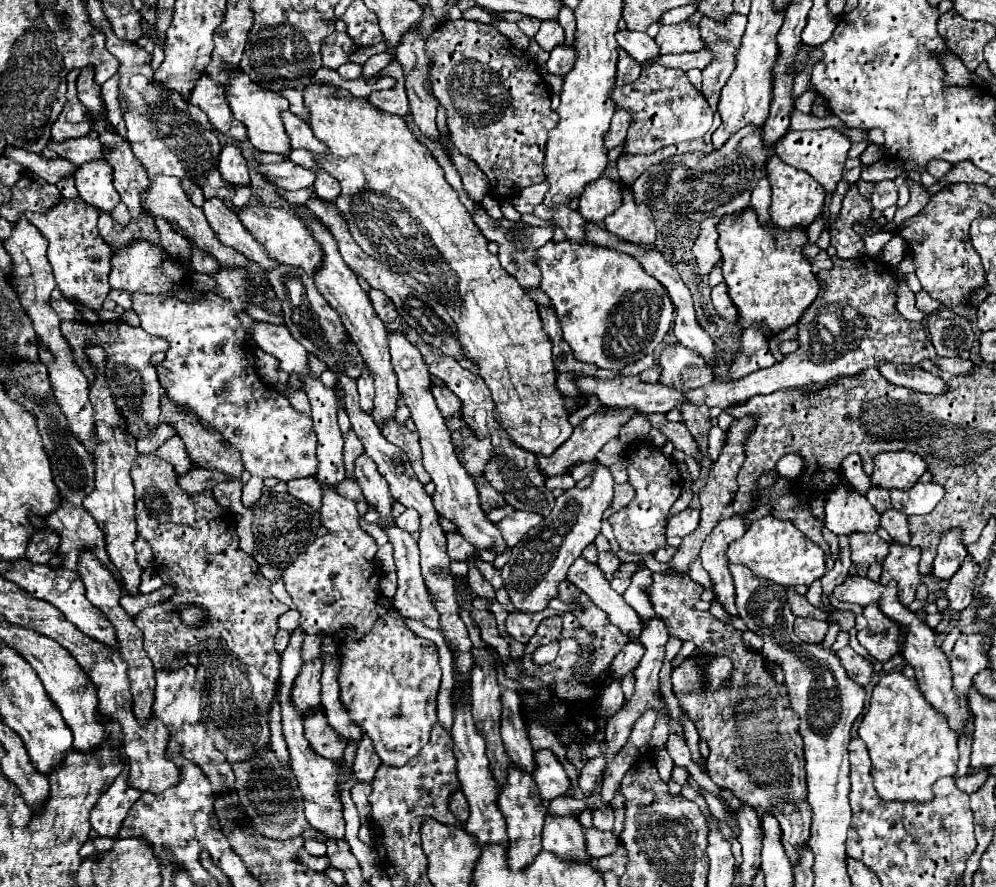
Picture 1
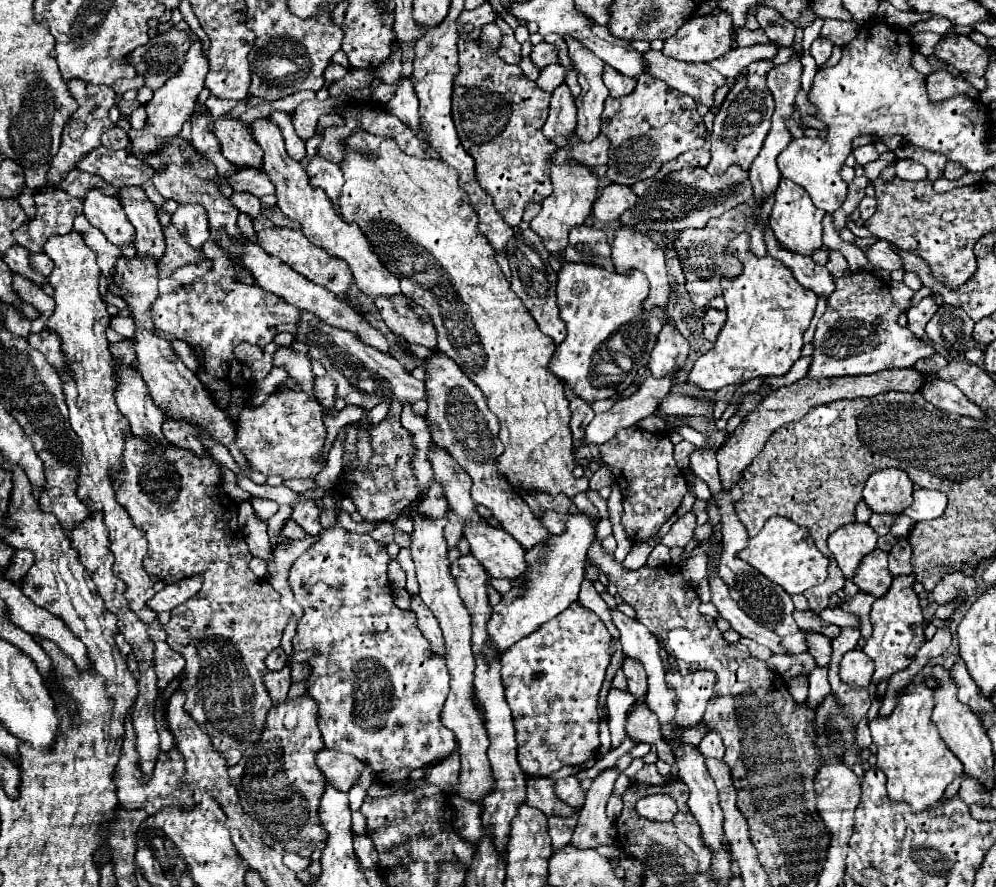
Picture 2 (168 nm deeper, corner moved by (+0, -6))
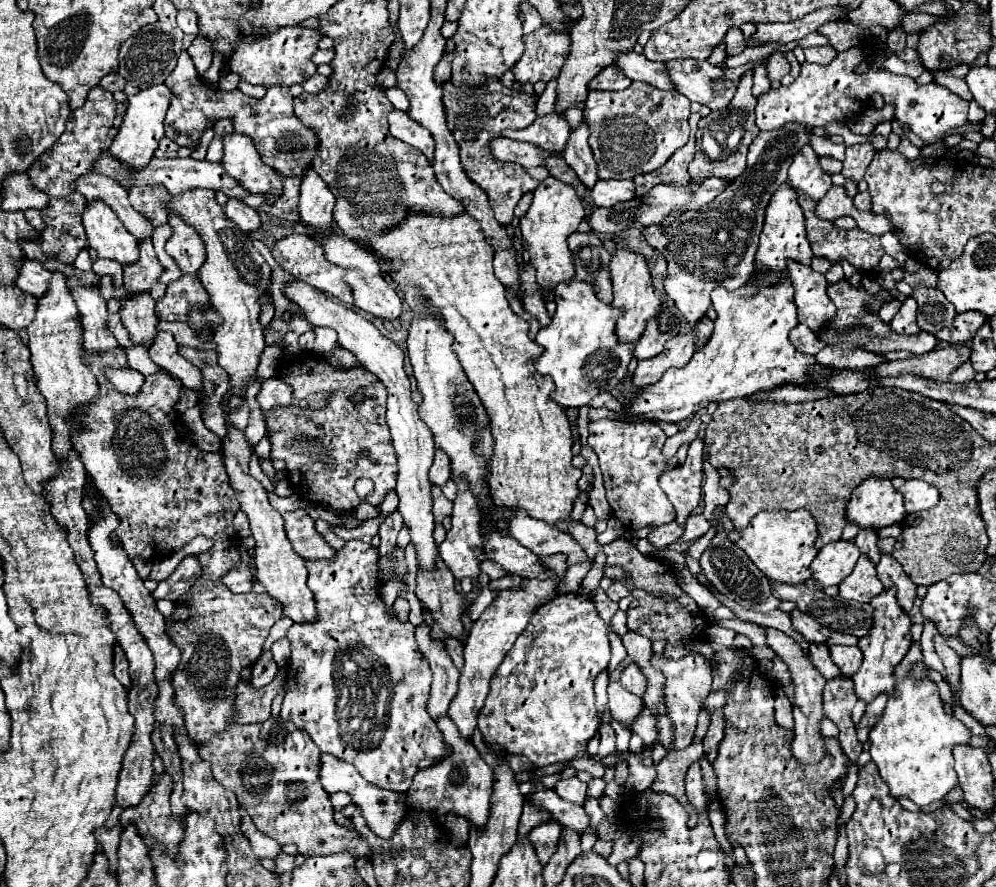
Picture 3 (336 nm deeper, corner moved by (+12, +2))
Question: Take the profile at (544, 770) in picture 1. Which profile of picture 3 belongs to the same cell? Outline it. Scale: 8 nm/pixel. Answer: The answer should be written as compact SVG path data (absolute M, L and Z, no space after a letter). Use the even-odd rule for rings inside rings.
M577 777L561 779L561 781L557 781L557 785L555 785L555 793L557 793L561 799L571 801L571 803L577 803L577 805L583 805L583 801L585 801L585 791L587 791L587 783L579 781Z

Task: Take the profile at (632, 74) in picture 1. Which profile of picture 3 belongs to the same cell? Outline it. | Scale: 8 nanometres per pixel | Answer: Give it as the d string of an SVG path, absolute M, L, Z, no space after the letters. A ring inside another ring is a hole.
M609 65L603 69L595 79L591 79L589 89L609 89L609 91L619 91L627 89L631 85L631 79L625 77L615 65Z

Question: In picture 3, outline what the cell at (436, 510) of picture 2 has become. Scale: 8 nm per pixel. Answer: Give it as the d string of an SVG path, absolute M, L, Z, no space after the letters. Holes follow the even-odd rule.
M435 451L435 459L433 459L433 465L431 465L431 471L429 471L429 481L431 485L437 485L437 487L443 487L447 481L449 481L449 457L443 453L443 451Z

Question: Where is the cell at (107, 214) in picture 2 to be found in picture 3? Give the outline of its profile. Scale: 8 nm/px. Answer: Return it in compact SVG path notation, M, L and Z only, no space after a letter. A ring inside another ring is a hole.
M87 201L83 211L83 227L87 233L87 245L97 249L99 257L115 259L121 265L139 259L135 237L123 229L119 217L115 217L109 205L103 201Z

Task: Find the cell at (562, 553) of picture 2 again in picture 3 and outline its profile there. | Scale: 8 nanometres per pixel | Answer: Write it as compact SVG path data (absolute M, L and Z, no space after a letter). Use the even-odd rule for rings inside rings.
M561 553L551 555L551 557L541 557L541 565L543 565L543 569L553 573L553 577L549 577L545 581L523 579L519 589L499 591L497 597L493 599L493 603L473 623L473 629L467 637L465 651L463 651L465 665L463 665L463 671L459 677L459 693L455 695L455 699L451 701L451 707L447 711L447 715L459 727L461 735L467 739L471 739L473 729L477 727L477 713L481 711L481 707L485 703L485 697L489 693L489 679L495 673L495 669L499 667L499 661L503 661L505 653L513 647L519 633L527 627L531 613L535 613L535 609L539 609L539 605L545 605L547 601L551 601L551 597L557 597L557 587L565 579L565 573L569 567L567 557L563 557Z

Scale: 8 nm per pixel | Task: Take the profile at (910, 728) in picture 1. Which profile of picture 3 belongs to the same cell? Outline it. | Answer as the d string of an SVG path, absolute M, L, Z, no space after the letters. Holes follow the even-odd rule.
M905 677L895 685L895 693L889 697L881 719L875 723L875 727L869 733L869 743L871 743L869 753L883 781L889 785L889 791L893 797L897 799L909 797L917 805L929 805L933 801L943 799L957 785L951 749L953 745L963 743L963 739L971 739L971 731L959 719L945 713L937 685L927 677L919 677L919 679Z

